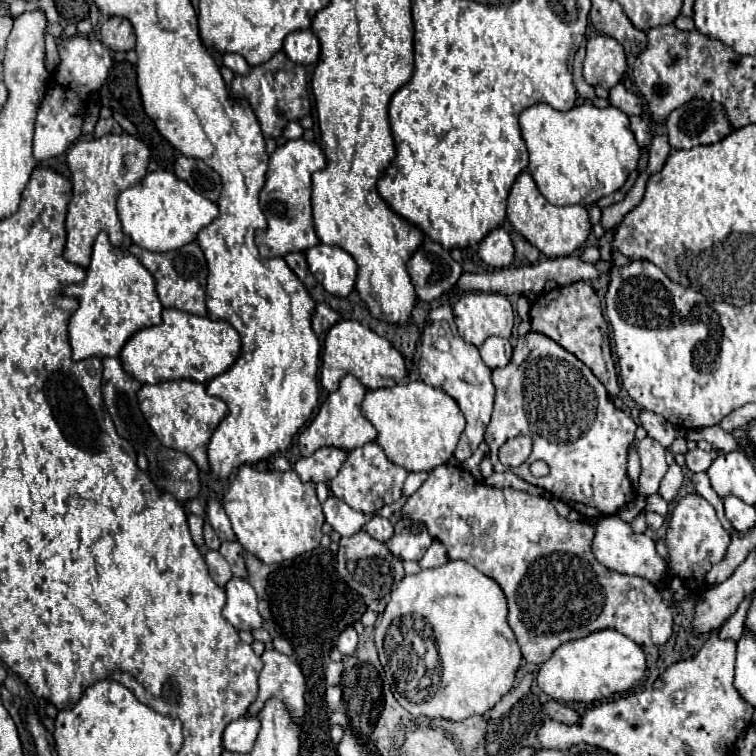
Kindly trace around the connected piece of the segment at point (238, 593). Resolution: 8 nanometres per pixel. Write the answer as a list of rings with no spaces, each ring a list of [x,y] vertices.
[[[231,577],[225,585],[225,607],[223,617],[235,627],[243,631],[253,631],[263,625],[263,619],[257,611],[257,595],[253,591],[253,585],[247,579]]]

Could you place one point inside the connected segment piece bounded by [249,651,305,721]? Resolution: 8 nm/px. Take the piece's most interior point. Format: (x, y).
(280, 677)

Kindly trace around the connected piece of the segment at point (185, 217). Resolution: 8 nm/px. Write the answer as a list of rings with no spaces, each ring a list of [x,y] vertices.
[[[153,171],[145,179],[117,197],[117,215],[123,225],[123,233],[139,247],[147,251],[173,251],[197,239],[197,233],[207,227],[217,215],[219,209],[209,199],[195,193],[185,181],[177,179],[167,171]]]

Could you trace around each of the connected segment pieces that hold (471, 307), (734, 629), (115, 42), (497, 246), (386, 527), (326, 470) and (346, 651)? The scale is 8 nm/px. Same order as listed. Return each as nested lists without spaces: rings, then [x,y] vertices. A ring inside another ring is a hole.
[[[463,293],[453,305],[453,315],[459,335],[475,347],[491,335],[511,337],[515,323],[511,301],[501,293]]]
[[[745,595],[745,599],[739,605],[739,609],[735,611],[735,615],[721,627],[719,637],[723,637],[723,639],[735,639],[735,641],[741,637],[743,623],[745,623],[745,617],[747,617],[747,611],[749,611],[749,605],[751,605],[751,597],[753,595]]]
[[[109,17],[101,25],[103,43],[113,51],[131,51],[135,49],[135,31],[129,19],[125,17]]]
[[[505,227],[491,231],[479,245],[479,257],[495,269],[509,267],[515,261],[515,251],[509,231]]]
[[[373,515],[373,517],[367,521],[365,531],[367,531],[373,539],[385,543],[385,541],[389,541],[389,539],[393,537],[393,523],[391,523],[387,517]]]
[[[321,447],[317,449],[313,455],[309,457],[301,457],[295,463],[295,471],[301,477],[301,481],[311,481],[311,483],[319,483],[319,481],[331,481],[341,465],[347,459],[347,451],[339,449],[339,447]]]
[[[347,627],[337,639],[337,649],[341,651],[341,655],[353,655],[355,647],[357,647],[357,633],[353,627]]]

